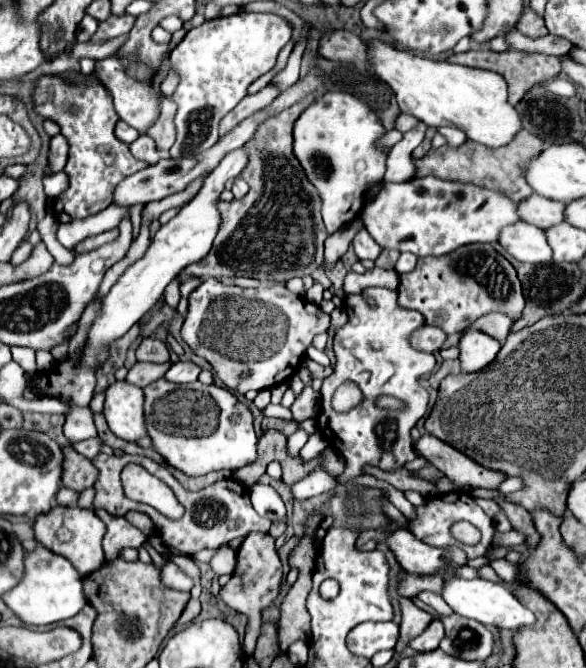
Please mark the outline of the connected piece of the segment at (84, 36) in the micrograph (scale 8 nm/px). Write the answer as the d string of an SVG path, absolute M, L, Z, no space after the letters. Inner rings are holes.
M85 15L83 21L81 21L81 25L79 25L79 29L77 29L77 41L79 41L79 43L89 41L89 39L95 35L97 27L99 27L99 21L93 19L91 15Z

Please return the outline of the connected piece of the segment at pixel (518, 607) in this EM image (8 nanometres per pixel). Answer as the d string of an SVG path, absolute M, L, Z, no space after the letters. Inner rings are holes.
M475 577L475 579L445 579L441 597L451 607L453 613L467 617L467 619L475 619L483 625L517 629L521 625L529 625L531 621L535 621L533 613L529 613L529 609L525 609L507 587L503 587L501 583L487 581L487 579L479 579L479 577Z

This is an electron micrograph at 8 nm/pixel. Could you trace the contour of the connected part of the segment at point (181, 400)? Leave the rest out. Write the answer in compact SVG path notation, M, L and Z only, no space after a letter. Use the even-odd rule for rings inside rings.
M165 377L153 381L143 389L145 393L145 429L153 441L153 449L177 471L199 477L219 469L241 469L255 461L257 457L257 435L253 431L253 413L251 409L241 403L231 391L217 385L203 385L201 381L179 385L171 383Z

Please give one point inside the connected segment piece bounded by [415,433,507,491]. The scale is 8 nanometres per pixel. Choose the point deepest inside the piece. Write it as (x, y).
(466, 474)

